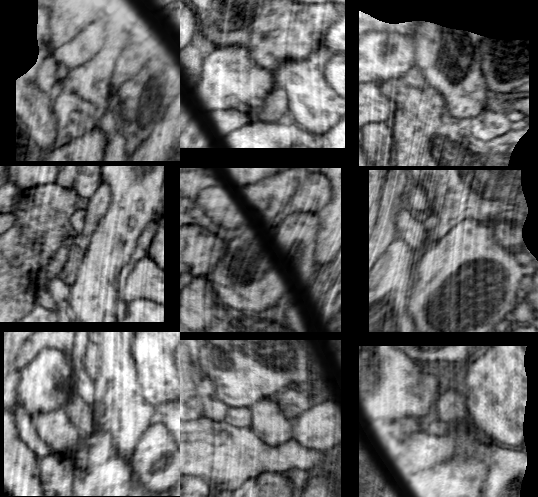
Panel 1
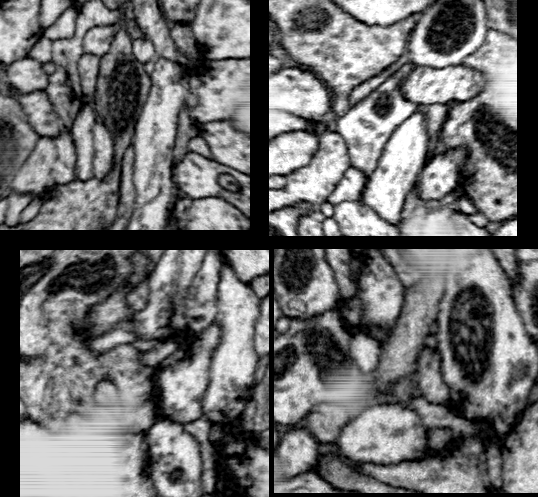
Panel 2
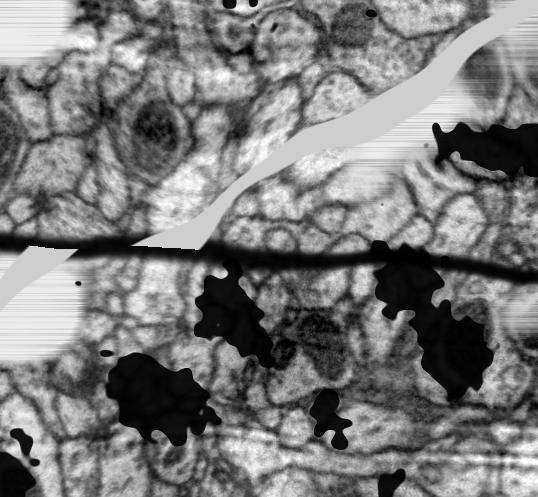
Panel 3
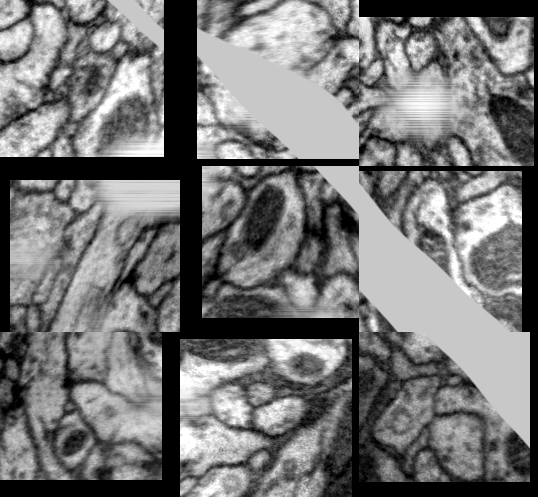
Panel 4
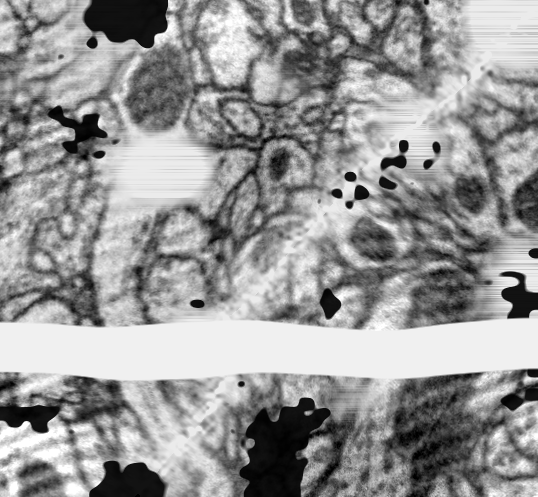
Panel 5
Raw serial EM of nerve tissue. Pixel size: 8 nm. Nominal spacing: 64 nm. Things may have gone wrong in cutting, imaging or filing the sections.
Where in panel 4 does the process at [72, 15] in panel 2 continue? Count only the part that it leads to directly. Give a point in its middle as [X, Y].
[14, 43]

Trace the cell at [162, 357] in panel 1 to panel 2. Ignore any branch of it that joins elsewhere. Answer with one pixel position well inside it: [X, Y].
[185, 375]

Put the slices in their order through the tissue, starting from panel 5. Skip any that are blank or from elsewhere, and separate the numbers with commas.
5, 4, 1, 3, 2

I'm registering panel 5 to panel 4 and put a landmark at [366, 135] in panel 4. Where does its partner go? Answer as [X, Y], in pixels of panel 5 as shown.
[344, 103]

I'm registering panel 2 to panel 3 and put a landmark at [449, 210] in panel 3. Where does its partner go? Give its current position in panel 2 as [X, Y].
[382, 147]

